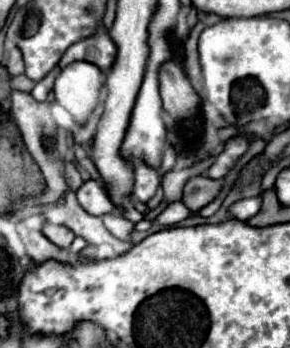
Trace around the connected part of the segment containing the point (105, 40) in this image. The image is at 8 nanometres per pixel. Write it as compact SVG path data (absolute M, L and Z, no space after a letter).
M99 20L95 32L75 44L71 44L71 48L67 48L67 52L63 54L59 68L65 68L67 64L75 62L75 60L83 60L83 62L91 62L95 66L99 66L103 72L107 72L111 68L111 64L115 62L117 56L117 48L115 42L111 40L105 24Z

